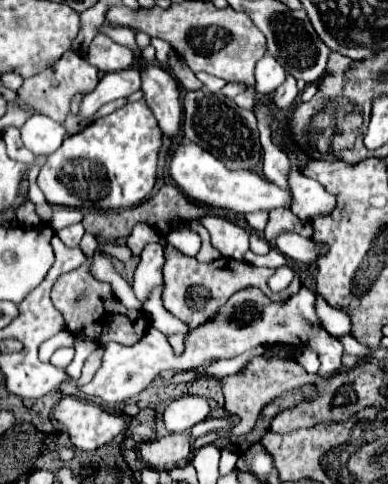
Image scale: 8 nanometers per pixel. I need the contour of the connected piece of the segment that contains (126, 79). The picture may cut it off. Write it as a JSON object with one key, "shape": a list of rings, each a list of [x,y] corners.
{"shape":[[[132,66],[126,70],[118,70],[118,72],[108,72],[102,76],[102,80],[98,82],[96,90],[90,92],[78,110],[78,116],[82,120],[88,120],[102,104],[122,98],[122,96],[130,96],[140,88],[142,80],[140,80],[140,68]]]}

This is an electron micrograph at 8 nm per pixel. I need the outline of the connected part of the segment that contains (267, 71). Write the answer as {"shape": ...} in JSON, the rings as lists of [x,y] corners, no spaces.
{"shape":[[[266,54],[258,64],[256,64],[256,92],[262,96],[274,94],[274,90],[286,80],[284,68],[270,56]]]}

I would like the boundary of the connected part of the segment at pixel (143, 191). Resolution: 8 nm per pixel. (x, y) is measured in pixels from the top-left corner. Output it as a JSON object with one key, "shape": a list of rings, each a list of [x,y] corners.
{"shape":[[[130,102],[64,140],[42,166],[38,186],[52,206],[96,210],[132,208],[146,200],[154,190],[160,150],[162,132],[154,114],[148,110],[146,102]]]}

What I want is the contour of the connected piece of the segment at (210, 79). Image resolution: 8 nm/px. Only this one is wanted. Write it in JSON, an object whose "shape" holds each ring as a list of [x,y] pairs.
{"shape":[[[198,72],[196,76],[198,76],[198,78],[204,82],[204,86],[206,86],[210,92],[220,92],[220,88],[226,84],[222,78],[216,78],[216,76],[206,74],[206,72]]]}

